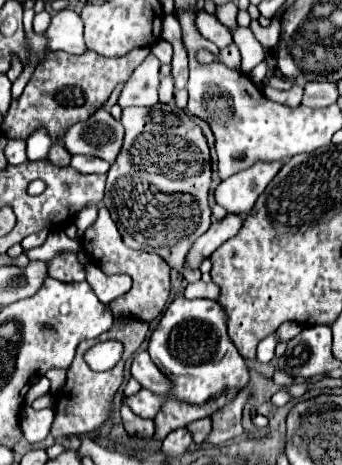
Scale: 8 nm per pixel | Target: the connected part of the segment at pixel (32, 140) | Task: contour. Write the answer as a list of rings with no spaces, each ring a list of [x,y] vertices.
[[[41,126],[27,138],[27,158],[29,160],[47,160],[51,146],[53,146],[53,138]]]

